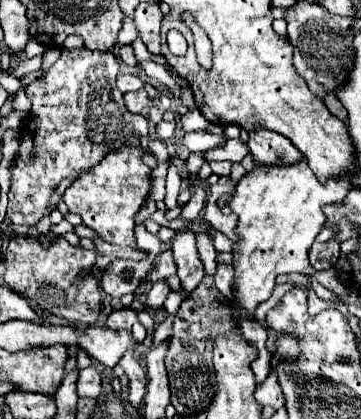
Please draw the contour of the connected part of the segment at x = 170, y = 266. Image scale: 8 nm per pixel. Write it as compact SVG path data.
M167 245L165 249L163 249L163 253L157 257L157 261L155 261L157 265L155 265L155 269L149 273L149 281L159 281L159 279L165 279L165 277L169 277L169 275L173 275L173 273L177 273L177 265L175 265L175 259L173 259L173 255L171 255L171 245Z

